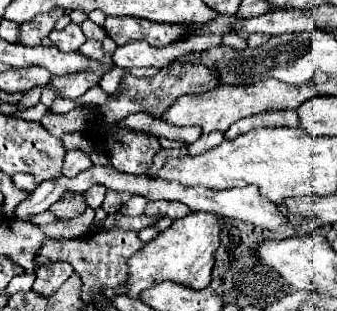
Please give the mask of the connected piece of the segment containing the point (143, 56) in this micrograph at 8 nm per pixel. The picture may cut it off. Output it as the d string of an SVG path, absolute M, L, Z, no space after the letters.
M189 35L177 43L171 43L167 47L151 47L145 41L131 41L127 45L117 47L113 53L113 63L123 69L133 67L167 67L169 59L177 59L189 51L199 51L205 47L213 47L215 43L221 43L221 35Z

